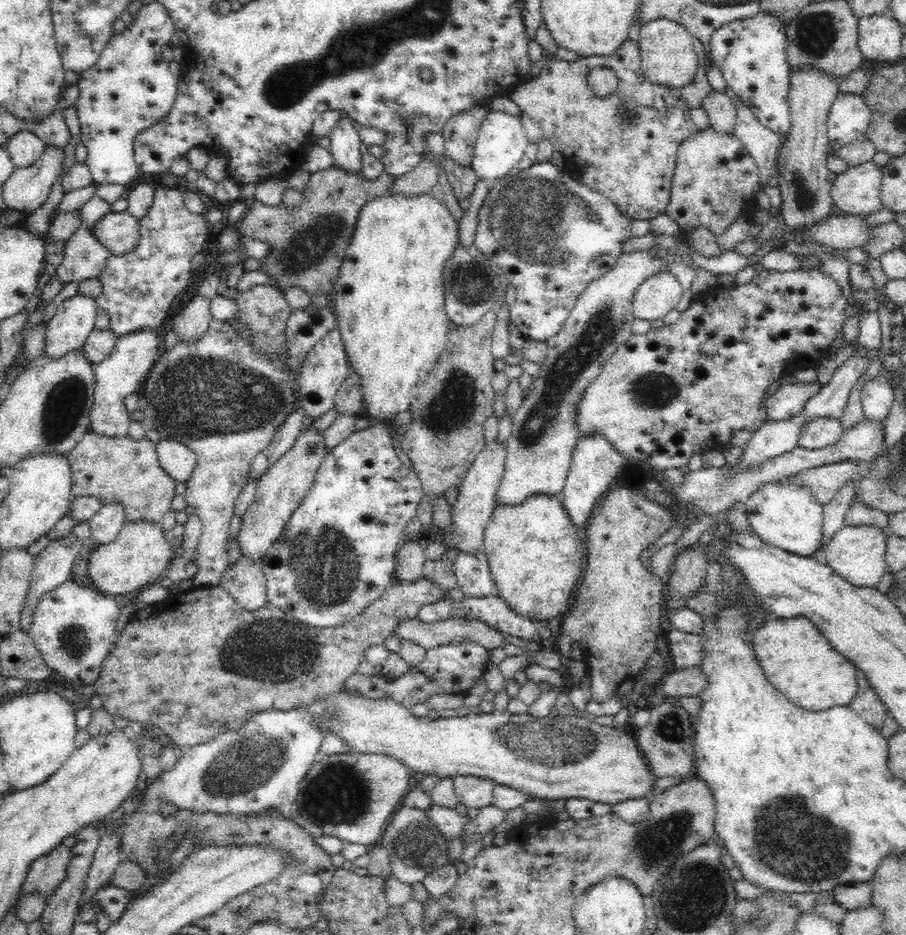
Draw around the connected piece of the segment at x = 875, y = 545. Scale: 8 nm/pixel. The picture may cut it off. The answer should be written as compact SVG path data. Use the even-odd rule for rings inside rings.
M871 524L867 525L844 525L831 540L826 544L826 562L846 582L854 586L864 588L876 588L882 580L882 576L888 572L886 562L887 536L882 528Z

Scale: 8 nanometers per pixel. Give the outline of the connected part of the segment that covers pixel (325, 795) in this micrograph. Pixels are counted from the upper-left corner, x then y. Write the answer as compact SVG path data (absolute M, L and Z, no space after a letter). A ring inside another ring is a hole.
M349 750L327 755L320 752L300 781L294 804L296 810L312 824L320 827L324 835L337 837L342 842L354 845L375 846L379 844L387 822L409 794L412 773L408 765L386 753L356 753Z

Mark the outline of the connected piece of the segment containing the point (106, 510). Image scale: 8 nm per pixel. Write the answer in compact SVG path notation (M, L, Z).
M119 502L103 504L89 520L92 540L96 545L112 542L126 522L124 505Z

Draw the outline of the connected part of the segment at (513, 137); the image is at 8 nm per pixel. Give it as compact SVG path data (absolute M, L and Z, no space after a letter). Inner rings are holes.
M490 110L479 130L470 166L477 174L478 180L486 180L491 184L499 178L504 178L517 167L529 144L528 135L519 117L498 110Z

